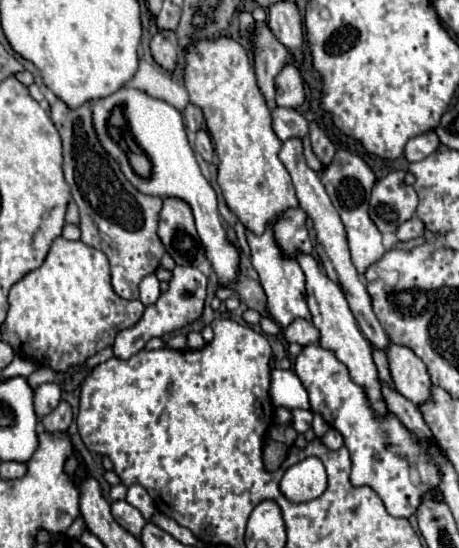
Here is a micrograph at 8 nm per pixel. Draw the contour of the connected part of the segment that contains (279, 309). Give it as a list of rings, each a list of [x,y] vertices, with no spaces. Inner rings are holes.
[[[268,226],[262,236],[256,236],[252,232],[246,232],[246,236],[248,236],[250,250],[252,250],[252,264],[254,264],[256,272],[260,274],[260,284],[268,296],[268,310],[270,310],[272,318],[282,328],[292,324],[296,318],[312,320],[312,314],[306,304],[306,276],[296,260],[284,258],[284,254],[280,254],[280,248],[276,246],[276,242],[272,238],[272,226]]]

